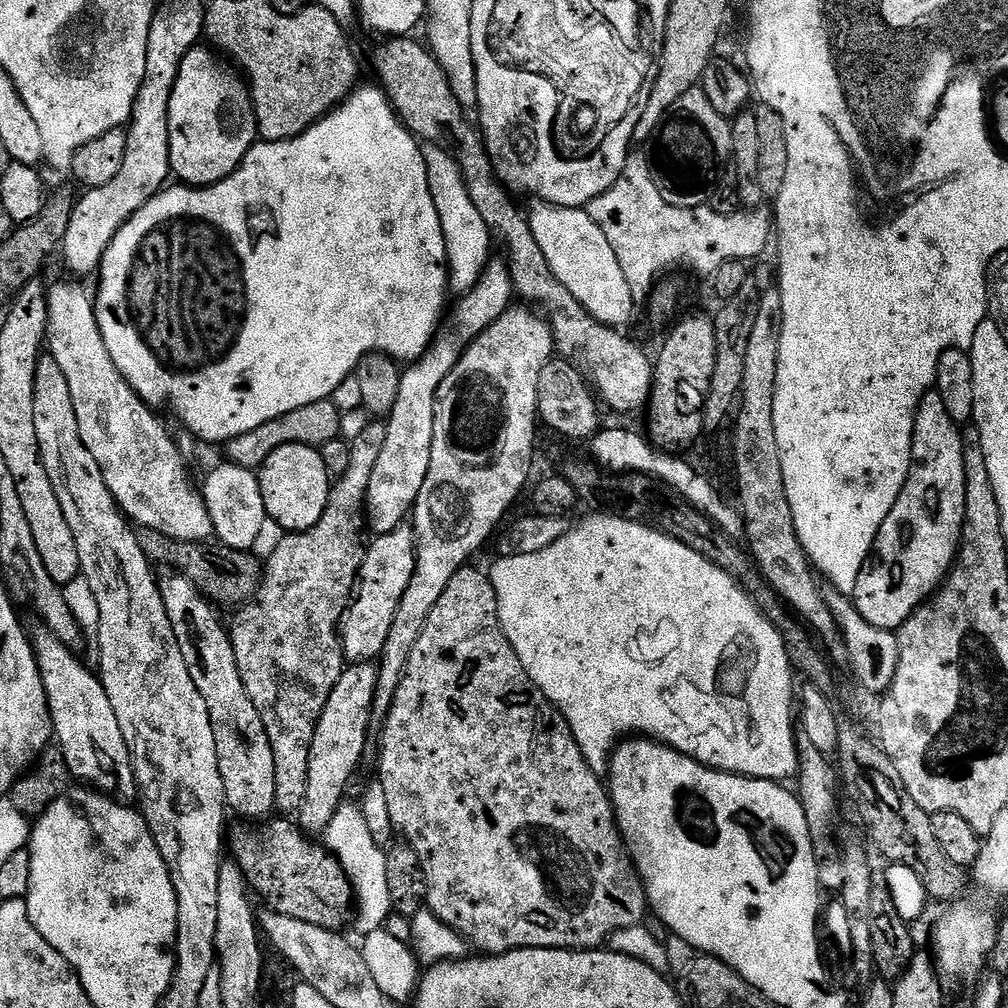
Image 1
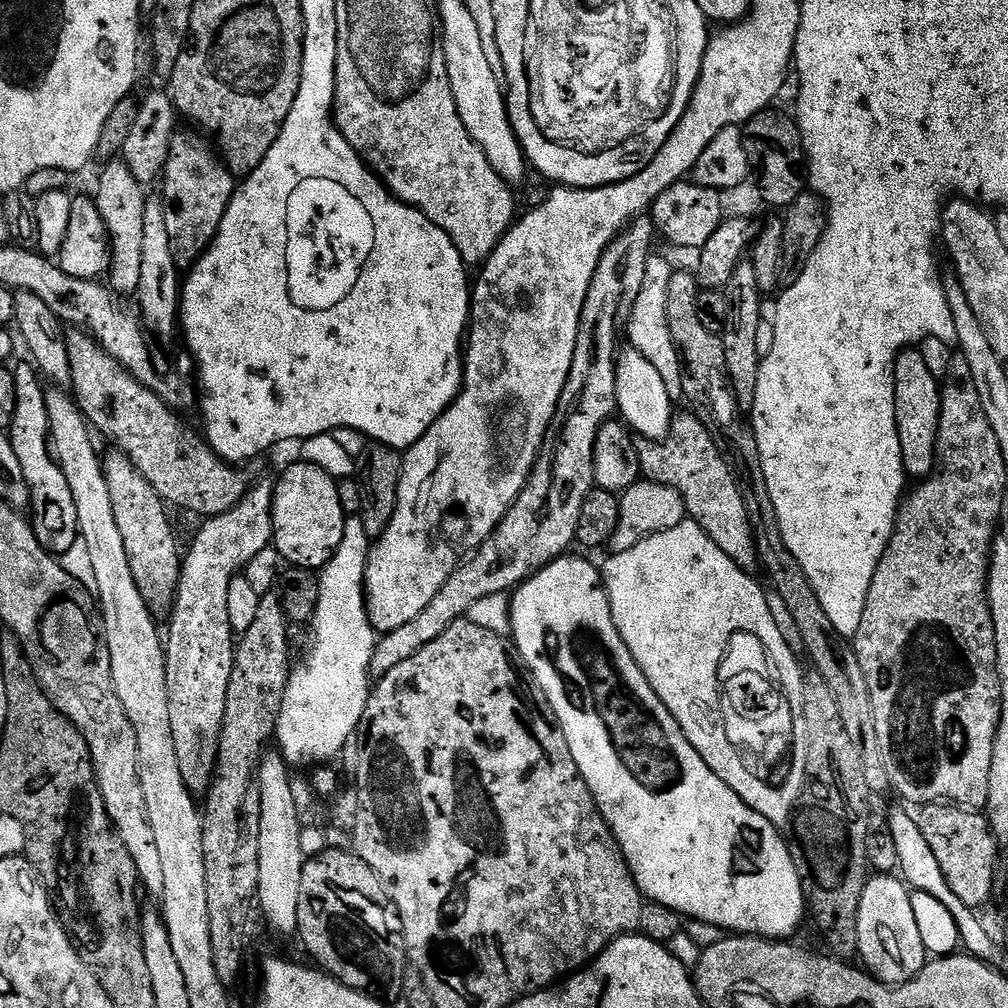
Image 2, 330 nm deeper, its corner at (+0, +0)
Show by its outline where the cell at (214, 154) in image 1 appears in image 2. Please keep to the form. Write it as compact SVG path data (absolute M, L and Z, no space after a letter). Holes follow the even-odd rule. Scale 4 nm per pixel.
M177 131L162 177L166 232L170 234L170 250L180 270L191 268L212 244L232 200L232 193L238 187L213 145L203 135L192 132Z

